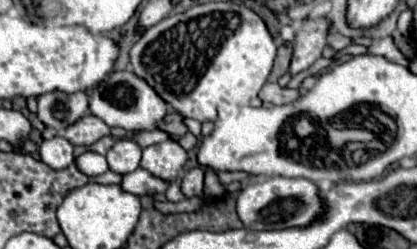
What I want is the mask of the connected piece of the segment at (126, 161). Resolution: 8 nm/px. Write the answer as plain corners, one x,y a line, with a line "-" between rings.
128,138
116,140
116,144
108,150
106,160
112,172
116,174
128,174
134,172
140,166
140,156
142,156
142,148

